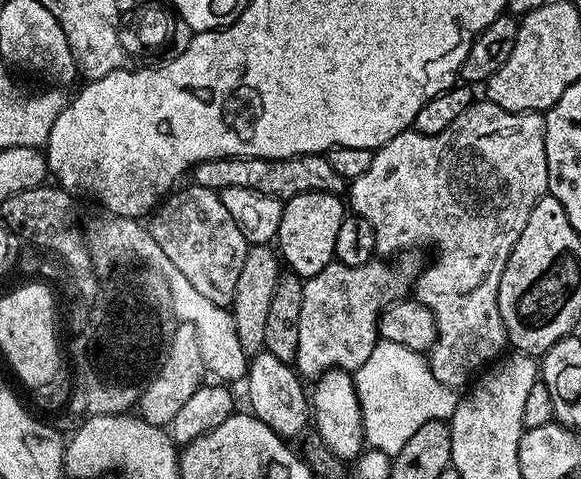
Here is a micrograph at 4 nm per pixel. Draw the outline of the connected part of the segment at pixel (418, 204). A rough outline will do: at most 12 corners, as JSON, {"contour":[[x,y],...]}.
{"contour":[[487,100],[351,179],[460,388],[509,341],[506,260],[547,194],[544,114]]}

